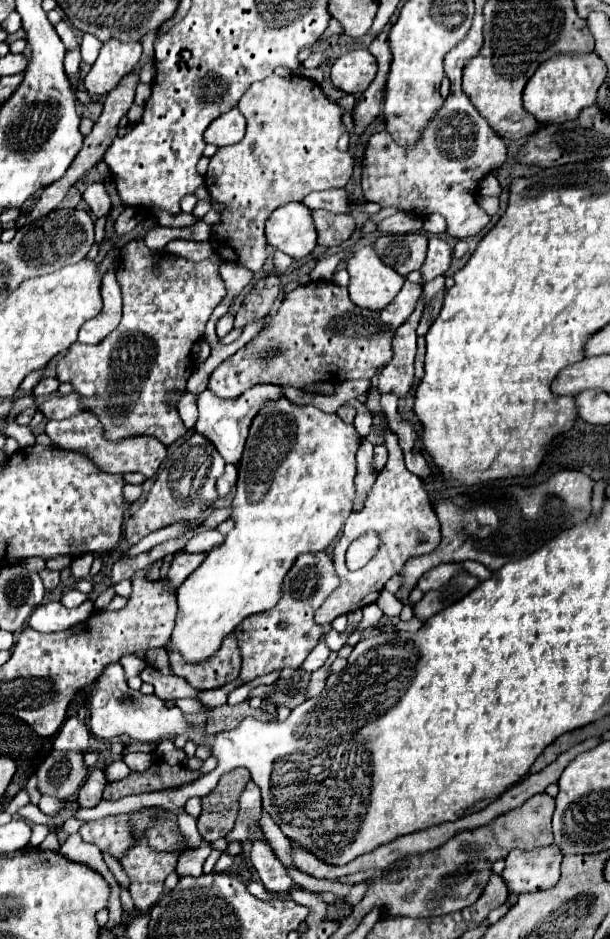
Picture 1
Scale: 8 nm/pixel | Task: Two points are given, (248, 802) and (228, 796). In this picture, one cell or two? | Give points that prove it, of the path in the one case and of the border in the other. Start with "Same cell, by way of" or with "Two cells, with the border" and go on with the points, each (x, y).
Two cells, with the border (225, 838), (234, 829), (239, 814), (239, 798), (242, 792), (244, 791), (246, 784), (248, 784), (249, 781), (251, 781)

